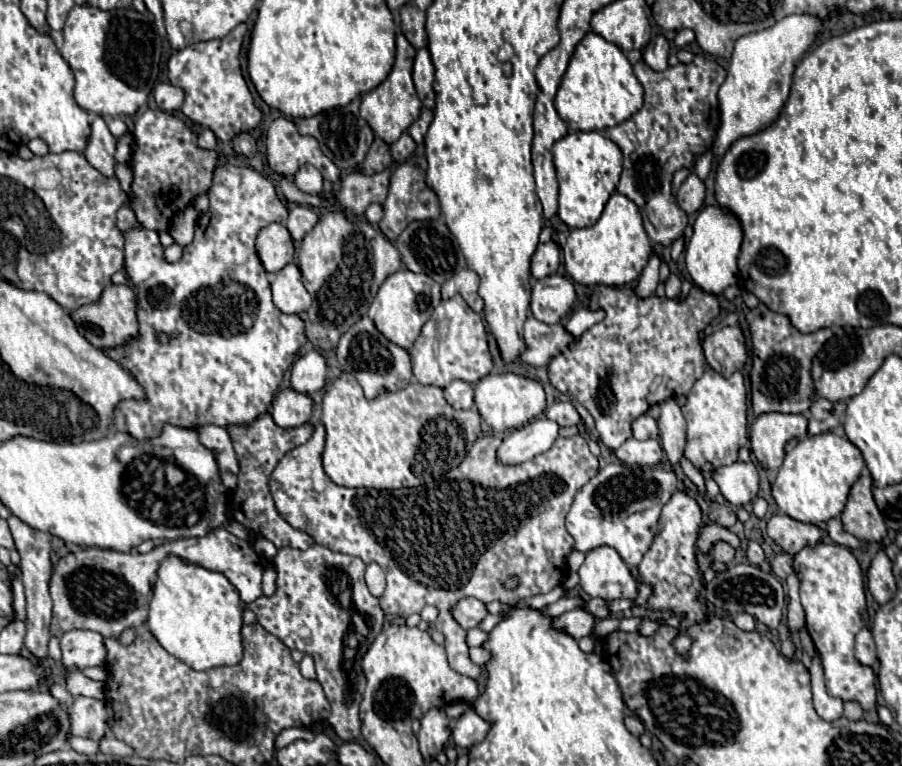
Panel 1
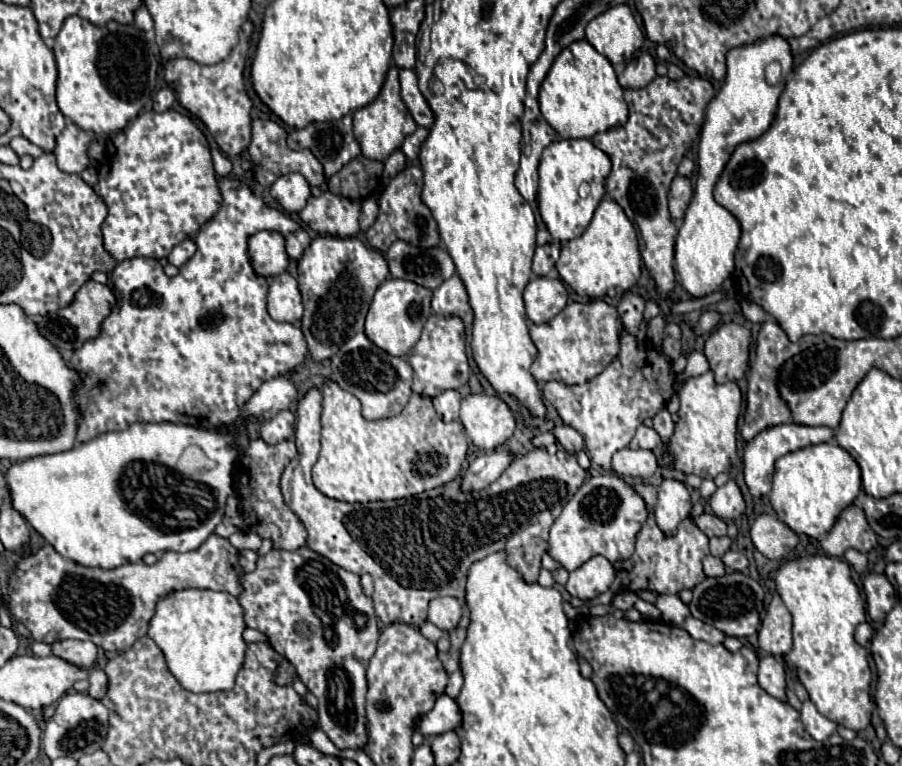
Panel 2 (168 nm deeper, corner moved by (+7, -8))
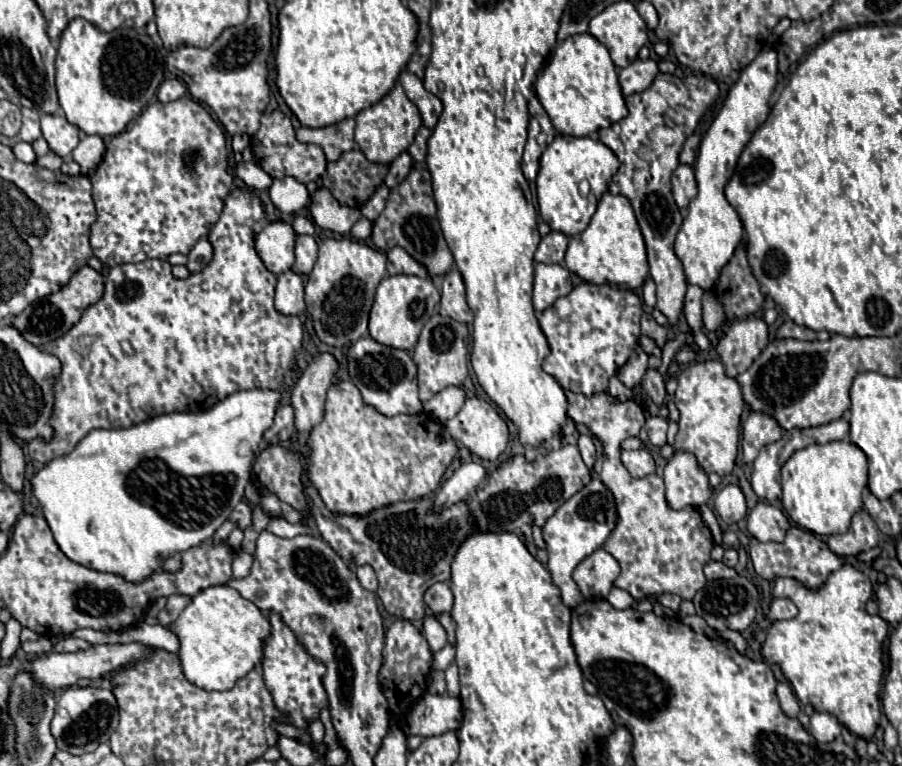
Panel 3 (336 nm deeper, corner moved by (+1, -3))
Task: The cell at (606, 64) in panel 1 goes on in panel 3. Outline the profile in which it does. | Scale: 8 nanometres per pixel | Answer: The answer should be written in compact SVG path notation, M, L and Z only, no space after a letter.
M589 33L567 37L559 47L555 47L545 69L537 75L535 93L555 131L561 135L587 137L627 115L625 99L607 47L595 41Z

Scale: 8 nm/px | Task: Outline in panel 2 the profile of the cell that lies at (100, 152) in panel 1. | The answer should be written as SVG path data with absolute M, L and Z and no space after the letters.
M67 122L67 128L61 132L61 136L57 136L57 146L53 152L59 168L69 174L81 174L83 170L97 166L97 162L89 156L91 140L93 138L89 132L77 128L73 122Z

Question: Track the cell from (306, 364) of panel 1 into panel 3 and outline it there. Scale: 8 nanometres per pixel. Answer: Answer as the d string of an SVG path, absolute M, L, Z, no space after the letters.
M251 389L233 393L203 413L159 415L129 429L95 429L63 457L49 461L33 477L33 495L59 549L75 563L143 583L167 557L211 539L243 499L263 431L271 427L281 401L277 391Z

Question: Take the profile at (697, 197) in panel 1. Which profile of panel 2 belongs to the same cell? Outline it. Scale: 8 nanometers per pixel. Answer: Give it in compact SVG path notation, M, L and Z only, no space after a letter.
M677 176L669 188L669 212L677 224L681 224L691 198L693 198L693 186L689 178Z

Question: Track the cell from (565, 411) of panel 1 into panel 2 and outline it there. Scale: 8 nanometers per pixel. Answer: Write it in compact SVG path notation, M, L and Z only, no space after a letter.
M561 424L561 426L553 426L553 436L557 438L557 442L569 450L569 452L581 452L583 450L583 438L579 436L579 432L567 424Z

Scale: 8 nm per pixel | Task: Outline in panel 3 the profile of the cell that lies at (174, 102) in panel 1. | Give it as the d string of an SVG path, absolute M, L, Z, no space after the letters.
M167 79L167 81L163 81L159 85L159 91L157 91L157 97L163 103L175 101L175 99L179 99L183 95L185 95L185 85L179 79Z

